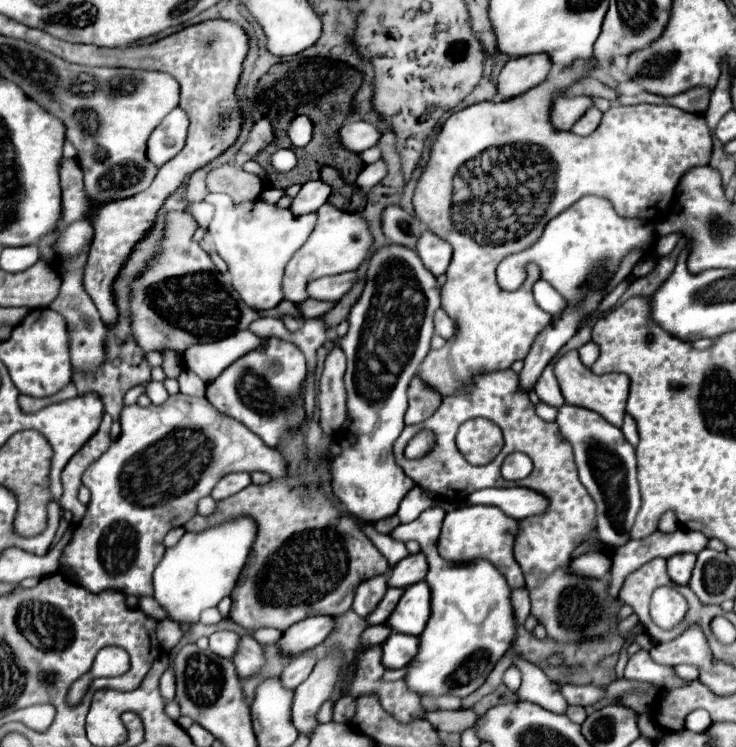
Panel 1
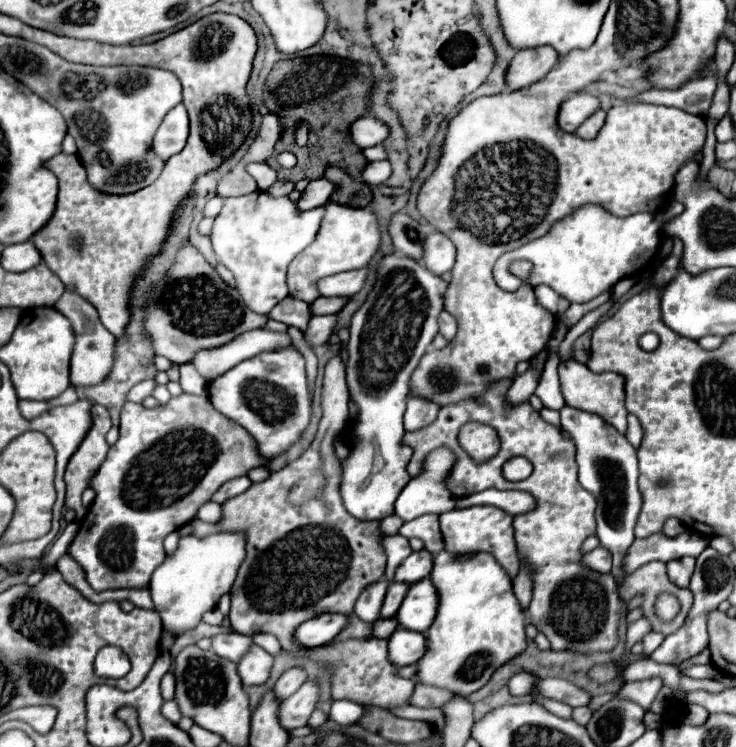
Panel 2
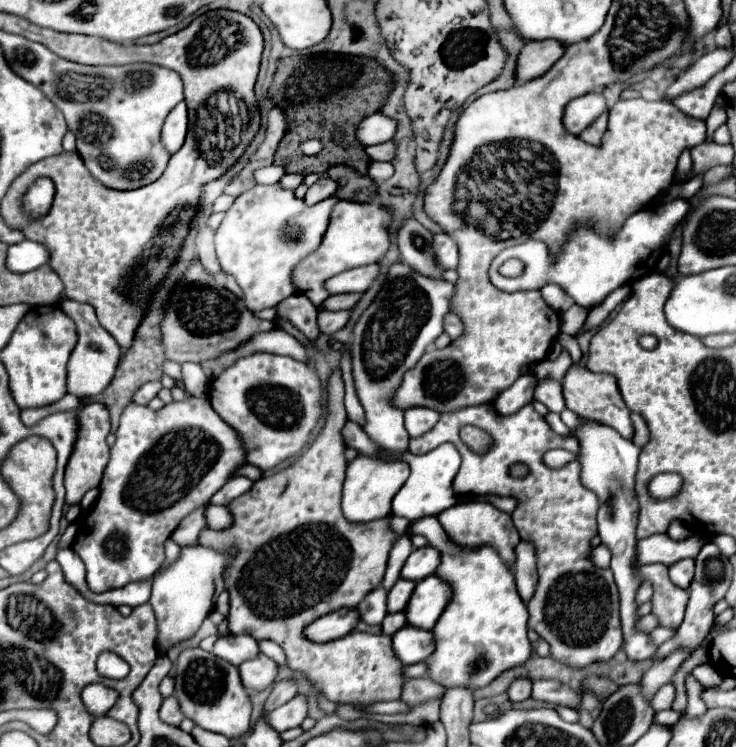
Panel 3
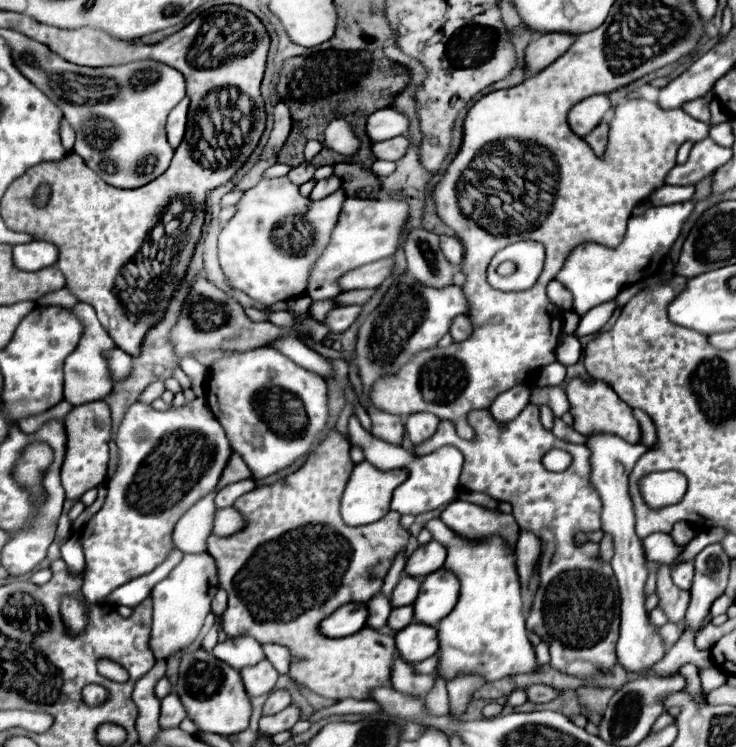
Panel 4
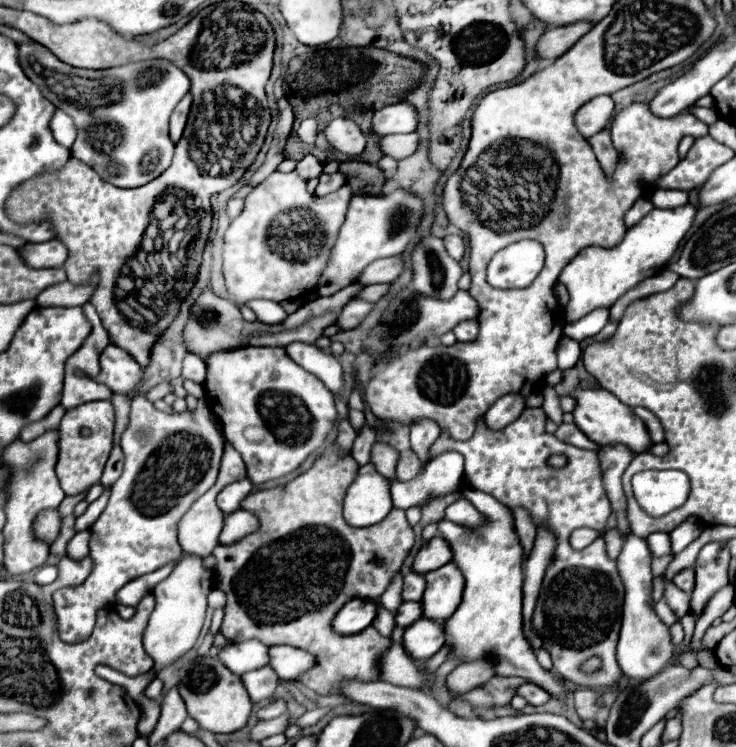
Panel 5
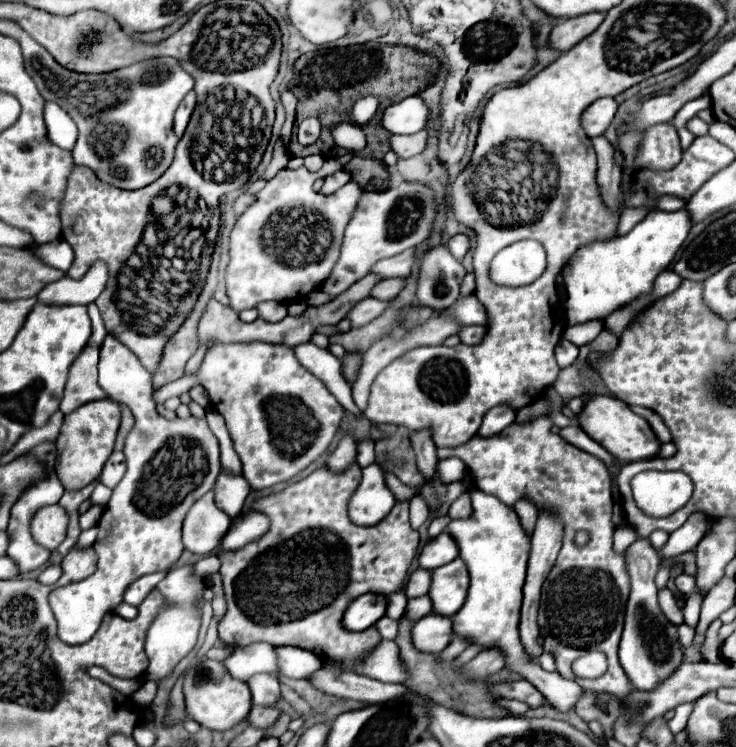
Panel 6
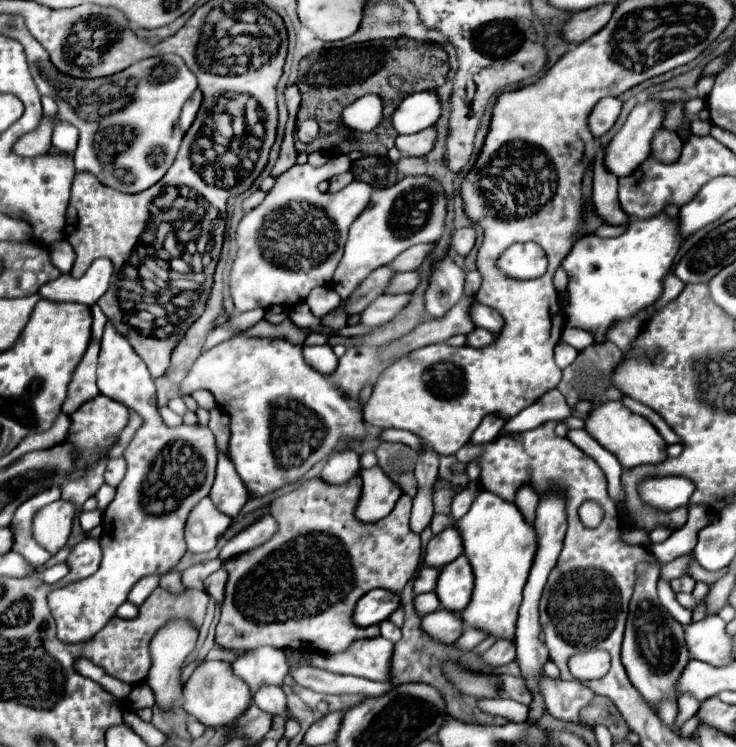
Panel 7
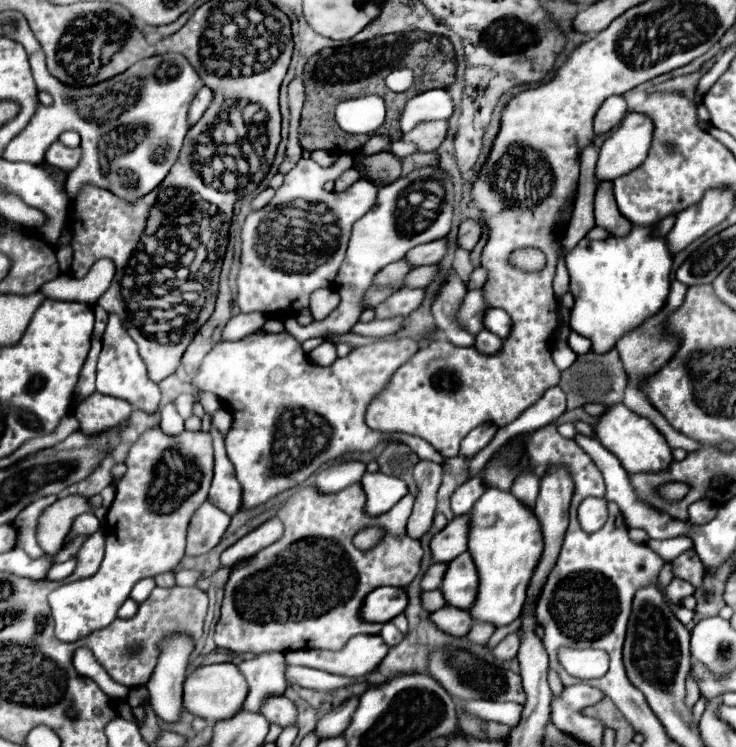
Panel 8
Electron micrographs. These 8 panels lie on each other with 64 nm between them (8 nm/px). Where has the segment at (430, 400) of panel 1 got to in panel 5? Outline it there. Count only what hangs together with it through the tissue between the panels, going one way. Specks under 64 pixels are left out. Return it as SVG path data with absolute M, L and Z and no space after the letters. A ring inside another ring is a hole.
M420 420L420 422L410 424L412 450L414 450L416 456L420 458L422 466L432 458L432 456L430 456L430 446L434 444L436 436L440 436L440 428L438 428L436 422L432 422L432 420Z

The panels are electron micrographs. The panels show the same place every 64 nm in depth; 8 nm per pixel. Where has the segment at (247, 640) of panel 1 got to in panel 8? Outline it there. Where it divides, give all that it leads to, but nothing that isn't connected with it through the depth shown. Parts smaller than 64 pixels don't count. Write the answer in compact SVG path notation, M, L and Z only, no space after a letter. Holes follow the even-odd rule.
M270 696L262 704L262 714L270 724L278 724L282 728L296 726L296 706L286 696Z

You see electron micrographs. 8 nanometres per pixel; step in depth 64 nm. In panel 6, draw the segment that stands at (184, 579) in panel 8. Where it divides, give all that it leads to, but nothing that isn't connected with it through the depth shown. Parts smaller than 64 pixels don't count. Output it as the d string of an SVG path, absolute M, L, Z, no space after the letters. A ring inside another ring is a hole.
M206 556L194 564L194 576L198 576L200 580L206 580L210 574L214 574L218 570L220 570L218 556Z

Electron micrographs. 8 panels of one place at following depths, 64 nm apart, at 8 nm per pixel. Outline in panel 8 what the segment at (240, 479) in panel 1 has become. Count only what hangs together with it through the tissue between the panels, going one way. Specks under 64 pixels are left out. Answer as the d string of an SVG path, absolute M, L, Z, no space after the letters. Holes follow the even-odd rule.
M212 424L210 434L212 434L212 442L214 442L214 480L212 480L208 500L216 508L226 512L228 516L234 516L240 510L242 488L240 488L240 482L236 480L232 462L228 460L228 456L224 452L222 432L218 428L214 428L214 424Z

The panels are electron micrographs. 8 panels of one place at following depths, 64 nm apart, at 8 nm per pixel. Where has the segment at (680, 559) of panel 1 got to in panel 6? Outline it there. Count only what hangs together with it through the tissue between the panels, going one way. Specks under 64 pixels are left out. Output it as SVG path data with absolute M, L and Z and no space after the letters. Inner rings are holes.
M688 574L676 576L676 578L674 578L674 584L676 584L676 588L678 588L682 594L686 594L686 596L690 596L690 594L694 592L694 588L696 588L696 580L694 580L692 576L688 576Z

